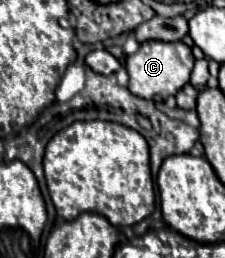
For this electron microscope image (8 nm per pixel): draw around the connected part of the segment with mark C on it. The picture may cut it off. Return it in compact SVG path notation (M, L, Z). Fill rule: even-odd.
M146 41L140 45L140 49L134 55L126 57L126 71L130 75L128 89L142 99L176 95L184 85L190 83L192 67L194 67L194 55L190 47L186 47L182 41L176 43Z

